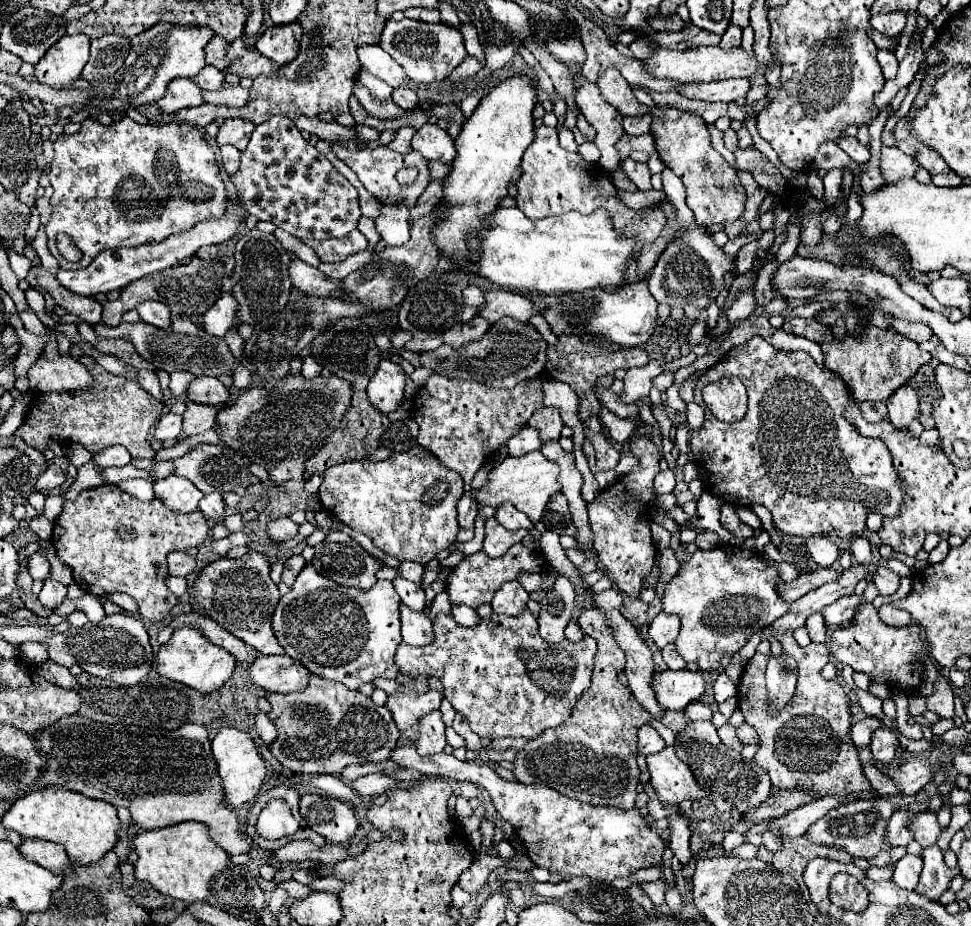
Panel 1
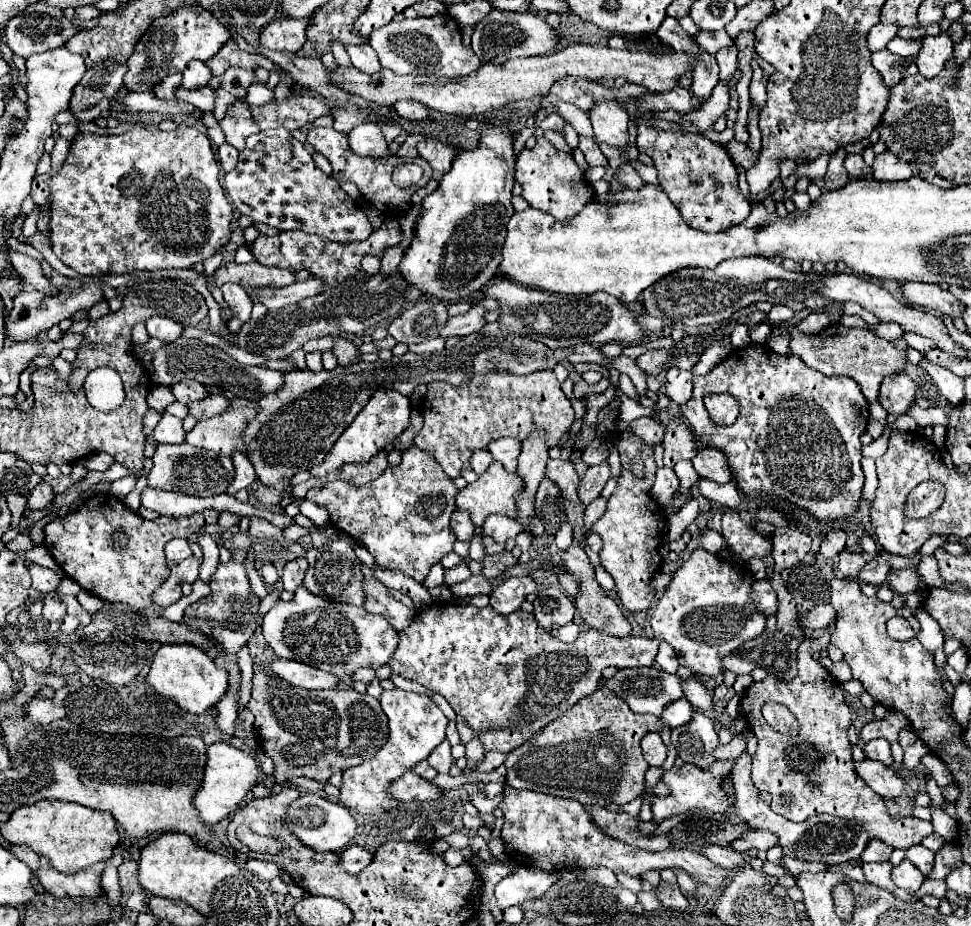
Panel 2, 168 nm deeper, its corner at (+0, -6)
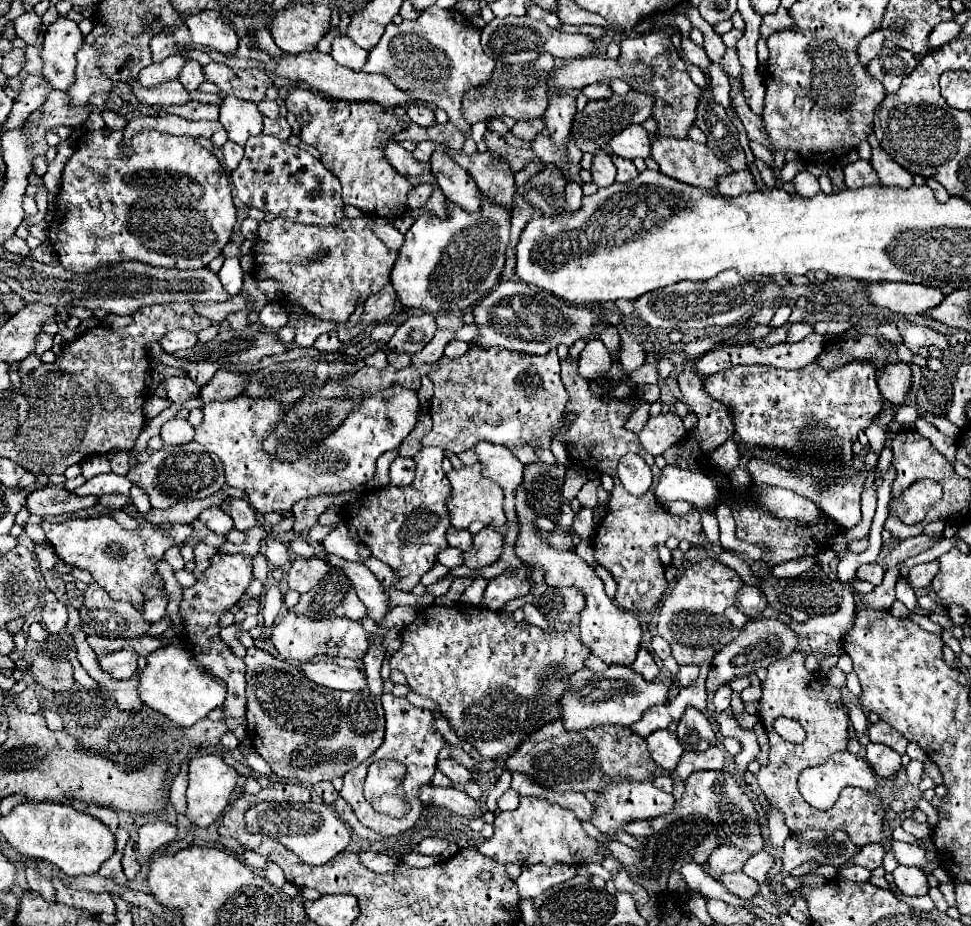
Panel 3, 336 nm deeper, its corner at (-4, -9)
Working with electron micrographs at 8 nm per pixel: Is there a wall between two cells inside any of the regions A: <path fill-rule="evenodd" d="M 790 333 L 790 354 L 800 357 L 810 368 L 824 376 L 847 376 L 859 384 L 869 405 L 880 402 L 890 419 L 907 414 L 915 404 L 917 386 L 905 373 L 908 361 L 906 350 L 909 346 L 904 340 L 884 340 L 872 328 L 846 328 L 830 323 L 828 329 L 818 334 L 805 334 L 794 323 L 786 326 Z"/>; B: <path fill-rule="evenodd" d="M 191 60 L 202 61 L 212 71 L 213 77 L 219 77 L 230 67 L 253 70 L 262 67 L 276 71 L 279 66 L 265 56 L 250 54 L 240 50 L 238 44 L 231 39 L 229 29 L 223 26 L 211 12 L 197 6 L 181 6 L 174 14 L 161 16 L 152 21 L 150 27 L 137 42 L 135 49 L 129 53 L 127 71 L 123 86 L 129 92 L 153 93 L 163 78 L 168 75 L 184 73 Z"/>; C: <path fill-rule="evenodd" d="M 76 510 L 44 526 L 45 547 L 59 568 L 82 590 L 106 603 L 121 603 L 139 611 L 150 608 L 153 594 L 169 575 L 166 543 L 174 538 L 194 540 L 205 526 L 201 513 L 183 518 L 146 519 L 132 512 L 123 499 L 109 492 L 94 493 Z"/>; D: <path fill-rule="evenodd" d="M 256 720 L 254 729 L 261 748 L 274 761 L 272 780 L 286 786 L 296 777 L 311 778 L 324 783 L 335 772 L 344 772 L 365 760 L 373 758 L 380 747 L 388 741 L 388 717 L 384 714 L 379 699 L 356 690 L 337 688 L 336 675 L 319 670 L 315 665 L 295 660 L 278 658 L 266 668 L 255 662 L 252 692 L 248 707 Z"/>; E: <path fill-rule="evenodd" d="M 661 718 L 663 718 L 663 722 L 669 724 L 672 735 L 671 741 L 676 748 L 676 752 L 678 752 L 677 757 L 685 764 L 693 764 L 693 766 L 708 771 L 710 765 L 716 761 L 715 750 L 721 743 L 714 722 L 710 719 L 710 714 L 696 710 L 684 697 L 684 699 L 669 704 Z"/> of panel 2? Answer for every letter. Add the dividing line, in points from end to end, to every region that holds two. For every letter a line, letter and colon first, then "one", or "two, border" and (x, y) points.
A: two, border (904, 373), (895, 373), (886, 377), (881, 382), (878, 392), (879, 401)
B: two, border (230, 39), (218, 51), (205, 62)
C: one
D: two, border (267, 667), (276, 677), (297, 688), (309, 690), (336, 688)
E: two, border (695, 709), (693, 715), (686, 723), (671, 729)

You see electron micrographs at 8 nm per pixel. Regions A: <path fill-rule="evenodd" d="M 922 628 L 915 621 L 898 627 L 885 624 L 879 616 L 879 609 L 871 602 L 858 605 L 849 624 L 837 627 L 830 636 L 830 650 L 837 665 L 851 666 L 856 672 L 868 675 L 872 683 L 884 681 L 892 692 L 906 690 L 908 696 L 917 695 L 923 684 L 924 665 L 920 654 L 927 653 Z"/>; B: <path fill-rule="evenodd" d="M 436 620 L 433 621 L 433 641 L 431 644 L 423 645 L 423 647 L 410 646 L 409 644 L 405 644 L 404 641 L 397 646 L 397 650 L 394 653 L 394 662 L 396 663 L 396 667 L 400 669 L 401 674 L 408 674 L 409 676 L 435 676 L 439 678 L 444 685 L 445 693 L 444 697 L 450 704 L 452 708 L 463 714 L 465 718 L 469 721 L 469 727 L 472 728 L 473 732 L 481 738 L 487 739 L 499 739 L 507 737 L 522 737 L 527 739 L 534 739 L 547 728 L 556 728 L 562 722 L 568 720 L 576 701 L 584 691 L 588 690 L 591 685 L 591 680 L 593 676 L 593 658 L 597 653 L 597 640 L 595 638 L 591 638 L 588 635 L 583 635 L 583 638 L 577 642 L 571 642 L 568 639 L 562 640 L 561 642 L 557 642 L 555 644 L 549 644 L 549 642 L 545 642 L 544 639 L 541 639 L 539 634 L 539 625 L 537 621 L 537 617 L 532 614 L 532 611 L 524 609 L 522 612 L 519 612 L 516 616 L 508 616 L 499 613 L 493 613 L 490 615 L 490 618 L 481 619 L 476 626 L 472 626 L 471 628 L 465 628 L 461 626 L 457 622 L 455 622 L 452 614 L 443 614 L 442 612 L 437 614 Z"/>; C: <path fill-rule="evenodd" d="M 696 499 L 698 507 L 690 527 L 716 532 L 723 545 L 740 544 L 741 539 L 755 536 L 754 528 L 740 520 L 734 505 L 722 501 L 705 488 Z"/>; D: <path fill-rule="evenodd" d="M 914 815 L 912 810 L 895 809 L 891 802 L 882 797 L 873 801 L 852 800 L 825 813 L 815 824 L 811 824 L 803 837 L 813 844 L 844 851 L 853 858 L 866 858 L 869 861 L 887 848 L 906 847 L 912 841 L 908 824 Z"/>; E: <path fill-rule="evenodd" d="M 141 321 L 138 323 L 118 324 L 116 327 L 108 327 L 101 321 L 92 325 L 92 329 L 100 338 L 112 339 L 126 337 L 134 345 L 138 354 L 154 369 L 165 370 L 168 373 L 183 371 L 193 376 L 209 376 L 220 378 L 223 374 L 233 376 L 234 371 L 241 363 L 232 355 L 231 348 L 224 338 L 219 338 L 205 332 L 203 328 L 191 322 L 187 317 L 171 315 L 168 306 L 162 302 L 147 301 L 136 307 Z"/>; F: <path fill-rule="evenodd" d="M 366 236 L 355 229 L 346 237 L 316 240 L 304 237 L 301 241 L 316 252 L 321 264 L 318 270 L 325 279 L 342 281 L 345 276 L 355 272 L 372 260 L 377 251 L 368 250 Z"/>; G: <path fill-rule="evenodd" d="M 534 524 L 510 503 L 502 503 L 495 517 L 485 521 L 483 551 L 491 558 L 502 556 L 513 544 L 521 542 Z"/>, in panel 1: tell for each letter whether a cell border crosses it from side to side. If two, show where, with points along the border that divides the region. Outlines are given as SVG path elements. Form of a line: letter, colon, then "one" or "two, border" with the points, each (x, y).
A: one
B: one
C: two, border (723, 501), (719, 507), (719, 522), (740, 539)
D: two, border (895, 809), (885, 825), (884, 842), (888, 847)
E: two, border (173, 318), (167, 327), (157, 327), (151, 323), (141, 321)
F: two, border (367, 249), (355, 251), (339, 261), (321, 262)
G: two, border (495, 517), (502, 526), (509, 530), (520, 528), (527, 530)

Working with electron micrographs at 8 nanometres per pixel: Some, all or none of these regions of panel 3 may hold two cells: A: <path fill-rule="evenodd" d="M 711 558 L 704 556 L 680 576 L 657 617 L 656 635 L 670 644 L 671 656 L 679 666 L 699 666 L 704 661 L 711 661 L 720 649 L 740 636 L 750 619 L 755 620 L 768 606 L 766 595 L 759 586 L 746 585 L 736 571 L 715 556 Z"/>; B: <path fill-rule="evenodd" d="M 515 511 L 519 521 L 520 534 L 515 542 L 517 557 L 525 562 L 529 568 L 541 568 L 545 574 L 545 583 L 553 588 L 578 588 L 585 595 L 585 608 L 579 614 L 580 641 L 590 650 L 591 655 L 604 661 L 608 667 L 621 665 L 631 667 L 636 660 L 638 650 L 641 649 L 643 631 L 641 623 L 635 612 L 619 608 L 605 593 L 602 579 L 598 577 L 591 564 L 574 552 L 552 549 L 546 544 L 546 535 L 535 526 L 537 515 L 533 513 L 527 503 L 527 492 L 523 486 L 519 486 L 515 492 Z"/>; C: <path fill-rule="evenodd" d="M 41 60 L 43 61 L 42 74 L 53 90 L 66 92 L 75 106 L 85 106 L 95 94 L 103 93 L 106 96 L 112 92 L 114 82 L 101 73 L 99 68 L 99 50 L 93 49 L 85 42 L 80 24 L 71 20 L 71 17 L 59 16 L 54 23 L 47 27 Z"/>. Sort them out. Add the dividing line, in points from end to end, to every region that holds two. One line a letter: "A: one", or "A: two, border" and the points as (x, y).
A: two, border (745, 584), (735, 594), (734, 605), (750, 618)
B: one
C: two, border (85, 42), (75, 53), (74, 79), (71, 85), (64, 91)

